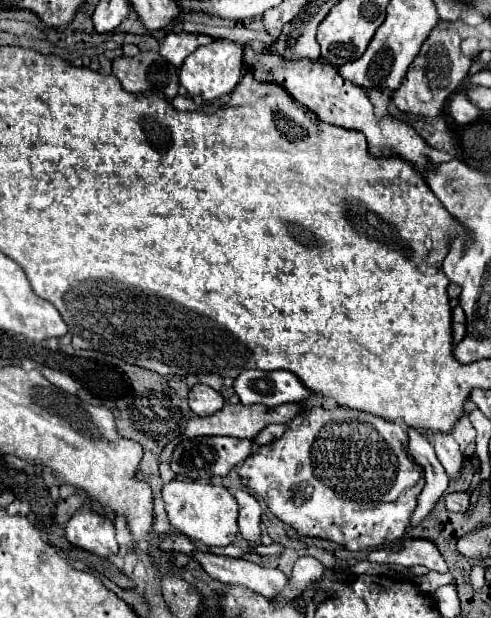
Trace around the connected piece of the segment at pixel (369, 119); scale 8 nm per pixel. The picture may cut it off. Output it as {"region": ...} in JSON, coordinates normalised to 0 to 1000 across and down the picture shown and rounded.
{"region":[[[499,79],[499,102],[519,112],[519,128],[527,128],[527,131],[556,131],[556,134],[576,138],[593,150],[597,160],[605,160],[625,176],[642,180],[654,196],[666,196],[674,202],[690,202],[690,206],[703,206],[703,209],[735,212],[747,222],[752,248],[764,251],[764,254],[768,251],[813,251],[813,254],[837,261],[853,277],[866,273],[874,257],[886,261],[886,267],[923,257],[906,244],[878,241],[841,212],[841,206],[833,206],[829,199],[821,199],[821,196],[813,196],[813,193],[804,193],[796,186],[768,189],[764,186],[764,173],[752,163],[747,150],[739,144],[731,144],[731,138],[719,138],[715,131],[690,125],[690,115],[678,112],[674,105],[666,105],[666,102],[629,99],[629,95],[580,99],[576,92],[548,89],[544,83],[536,83],[532,89],[519,89],[507,79]]]}

